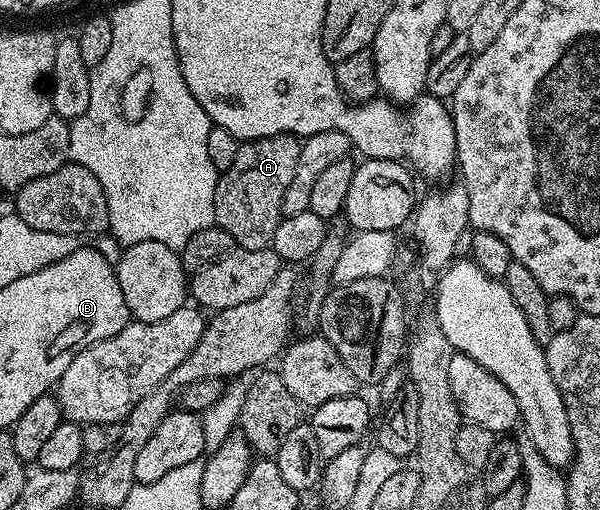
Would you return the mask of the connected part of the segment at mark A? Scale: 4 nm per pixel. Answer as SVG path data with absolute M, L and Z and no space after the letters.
M293 134L252 138L239 145L232 168L221 171L214 197L214 221L232 236L235 247L265 250L273 243L276 228L283 219L284 192L292 184L301 147L301 141Z

